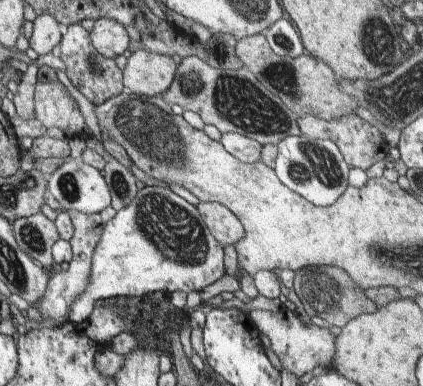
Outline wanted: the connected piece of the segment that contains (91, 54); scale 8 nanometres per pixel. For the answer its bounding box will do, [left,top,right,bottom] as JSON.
[56,24,125,105]

